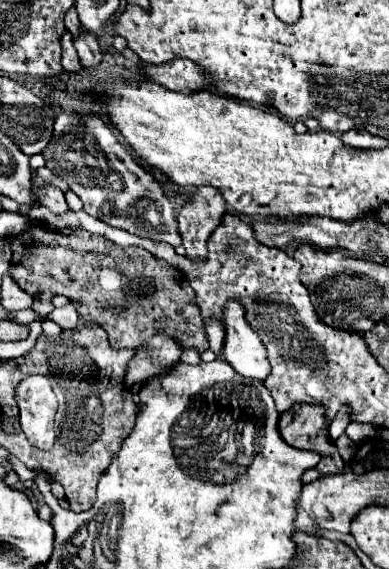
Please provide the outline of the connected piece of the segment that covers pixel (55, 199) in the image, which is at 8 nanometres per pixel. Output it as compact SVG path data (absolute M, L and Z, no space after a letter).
M47 185L47 187L43 187L41 191L39 191L39 203L43 205L43 207L47 207L51 213L55 213L55 215L61 215L61 213L65 213L69 207L67 207L67 203L65 203L65 197L63 197L63 191L59 191L57 187L53 187L53 185Z

